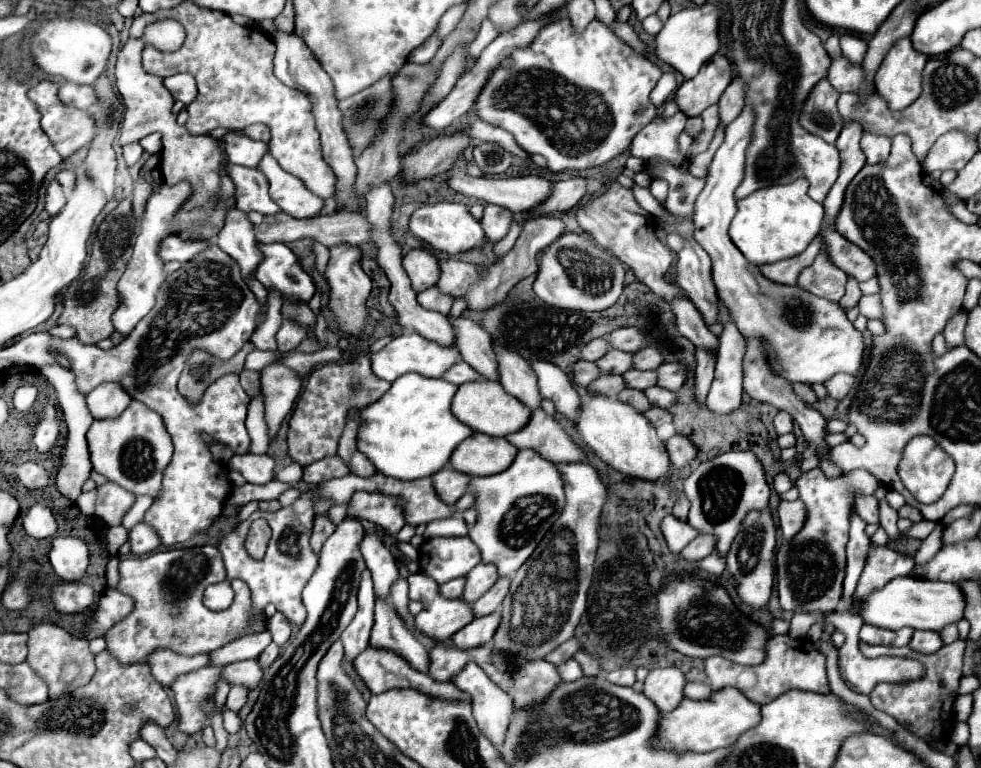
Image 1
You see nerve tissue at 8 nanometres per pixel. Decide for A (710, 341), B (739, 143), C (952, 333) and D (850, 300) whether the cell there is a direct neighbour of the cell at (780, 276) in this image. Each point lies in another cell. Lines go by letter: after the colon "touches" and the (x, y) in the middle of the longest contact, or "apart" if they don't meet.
A: apart
B: touches (774, 280)
C: apart
D: apart

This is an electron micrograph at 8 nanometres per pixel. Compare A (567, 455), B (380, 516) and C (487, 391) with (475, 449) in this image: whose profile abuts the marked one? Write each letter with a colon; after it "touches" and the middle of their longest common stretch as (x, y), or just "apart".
A: touches (511, 443)
B: apart
C: touches (489, 434)

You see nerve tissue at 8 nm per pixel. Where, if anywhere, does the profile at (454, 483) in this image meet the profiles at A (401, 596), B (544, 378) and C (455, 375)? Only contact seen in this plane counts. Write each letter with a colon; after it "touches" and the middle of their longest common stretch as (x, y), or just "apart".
A: apart
B: apart
C: apart

